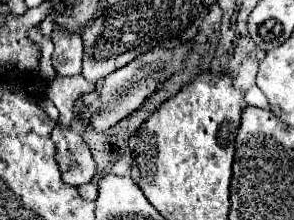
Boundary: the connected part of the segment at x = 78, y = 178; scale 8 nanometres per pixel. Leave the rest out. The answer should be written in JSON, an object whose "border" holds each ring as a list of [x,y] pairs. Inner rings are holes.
{"border":[[[55,127],[51,139],[57,147],[57,165],[61,165],[61,177],[67,185],[79,187],[93,179],[95,163],[79,133],[73,129]]]}

